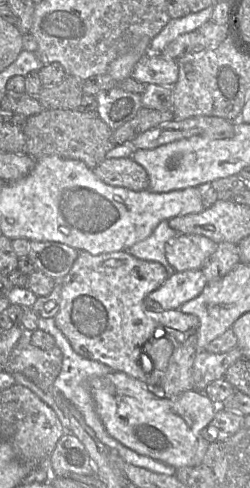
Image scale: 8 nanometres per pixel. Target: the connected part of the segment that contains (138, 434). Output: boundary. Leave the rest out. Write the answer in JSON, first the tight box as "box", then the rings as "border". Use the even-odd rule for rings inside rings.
{"box":[90,370,220,469],"border":[[[114,370],[92,378],[90,388],[106,431],[124,446],[175,469],[201,464],[209,446],[201,431],[220,407],[204,391],[189,390],[175,397],[158,397],[142,381]]]}

